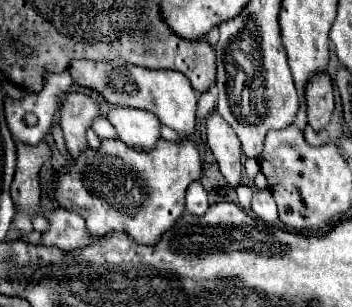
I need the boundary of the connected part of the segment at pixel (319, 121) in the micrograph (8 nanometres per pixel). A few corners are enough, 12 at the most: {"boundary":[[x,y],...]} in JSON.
{"boundary":[[328,72],[306,84],[308,124],[324,130],[334,110]]}

